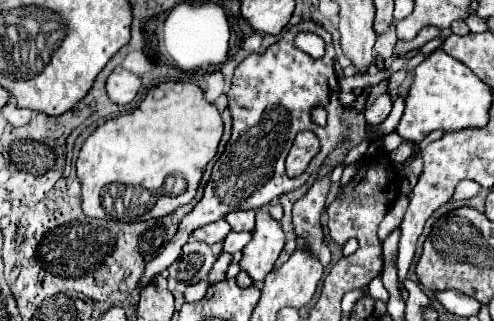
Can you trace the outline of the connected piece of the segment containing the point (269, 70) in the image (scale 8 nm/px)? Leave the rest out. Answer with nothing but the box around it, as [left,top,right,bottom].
[140,21,348,285]

